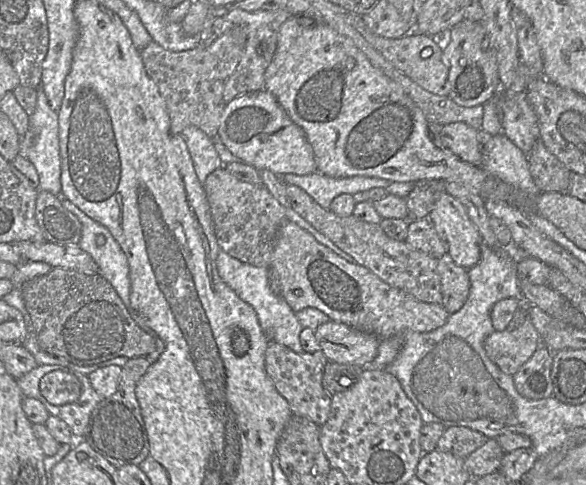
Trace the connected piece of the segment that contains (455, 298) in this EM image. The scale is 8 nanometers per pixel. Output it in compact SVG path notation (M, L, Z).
M443 256L439 258L437 272L441 281L441 304L449 314L455 313L461 309L469 295L470 281L467 270L454 264L447 256Z

